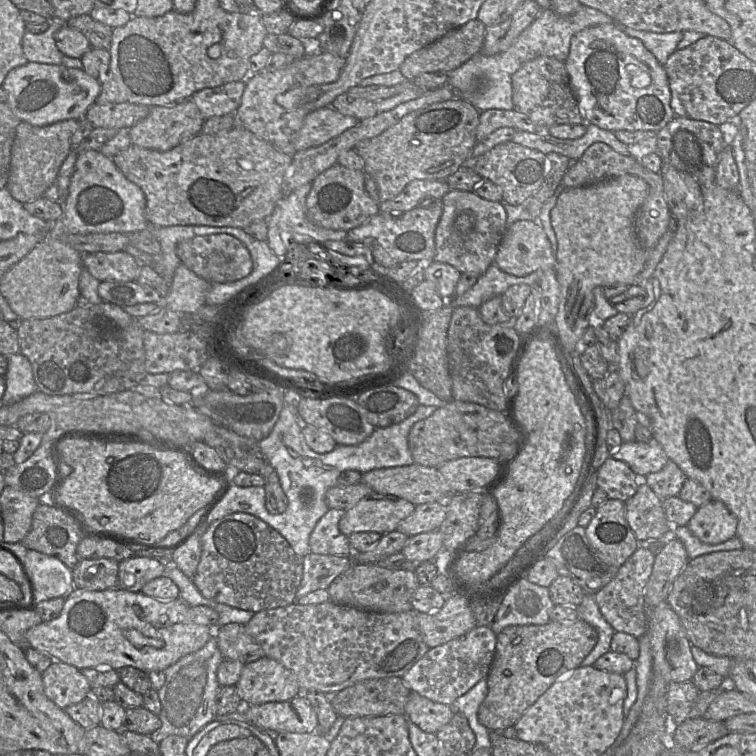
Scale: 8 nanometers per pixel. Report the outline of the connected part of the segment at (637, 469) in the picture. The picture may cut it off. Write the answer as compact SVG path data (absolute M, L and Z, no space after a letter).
M653 437L648 442L623 442L611 455L624 461L639 476L660 471L670 460L662 445Z

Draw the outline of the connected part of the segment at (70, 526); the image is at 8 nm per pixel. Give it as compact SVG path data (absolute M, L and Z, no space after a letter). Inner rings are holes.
M43 499L21 543L27 549L56 557L73 570L79 562L76 550L82 539L73 519Z

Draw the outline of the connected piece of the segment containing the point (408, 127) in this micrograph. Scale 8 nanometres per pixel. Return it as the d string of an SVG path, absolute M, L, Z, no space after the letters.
M454 98L413 111L379 136L359 142L355 149L364 162L364 173L377 184L379 201L395 198L414 180L446 181L461 166L470 163L472 151L478 142L476 130L479 118L480 111L469 101Z

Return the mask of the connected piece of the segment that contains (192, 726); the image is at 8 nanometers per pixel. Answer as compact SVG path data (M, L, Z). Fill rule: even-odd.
M213 635L201 649L182 657L164 670L166 680L158 690L161 727L150 735L153 740L159 743L170 735L191 739L215 719L215 700L220 687L217 669L223 660L216 637Z

